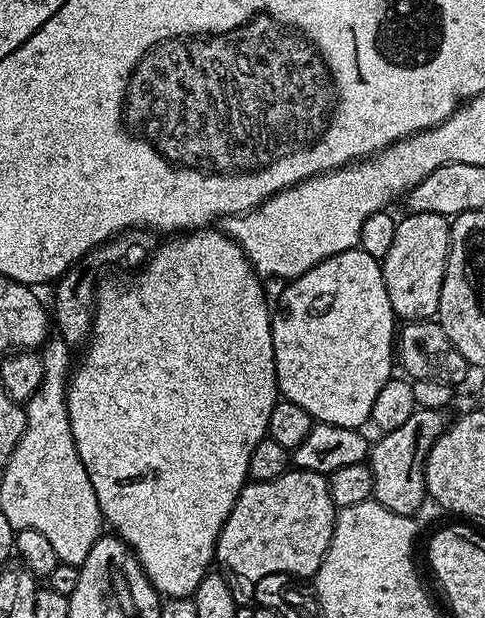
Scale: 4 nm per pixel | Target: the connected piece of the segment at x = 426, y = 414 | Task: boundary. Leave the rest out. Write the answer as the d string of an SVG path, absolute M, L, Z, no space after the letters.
M418 408L403 426L384 433L381 441L372 445L368 465L373 475L372 499L400 516L413 516L421 503L426 503L425 459L434 442L447 427L446 413L436 408Z

